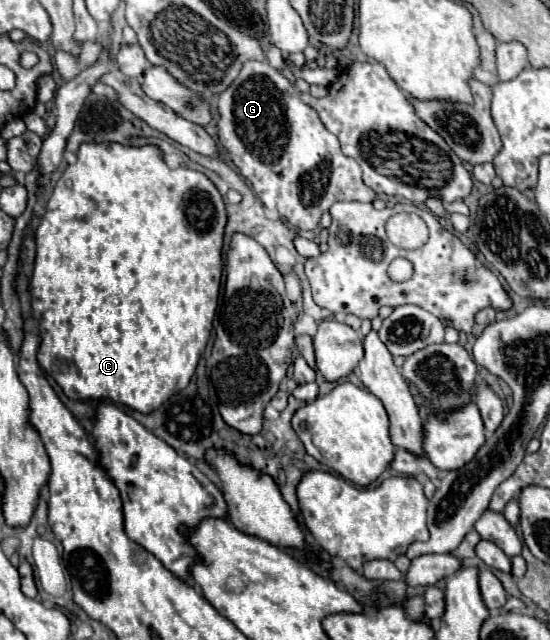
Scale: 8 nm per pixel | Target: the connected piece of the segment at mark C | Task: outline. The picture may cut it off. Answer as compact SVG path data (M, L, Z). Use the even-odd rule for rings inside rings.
M83 142L79 146L77 162L69 164L63 170L61 178L55 182L55 188L47 202L47 210L41 218L39 228L35 230L37 258L31 276L31 308L41 336L37 360L41 368L57 380L57 384L69 398L111 400L121 402L139 412L149 412L161 406L165 398L174 395L177 390L183 390L189 384L213 328L221 288L221 272L223 272L221 250L223 250L225 224L227 224L227 208L217 186L203 172L191 170L187 166L169 168L163 160L163 152L159 146L151 144L125 146L119 142L101 142L101 144Z

